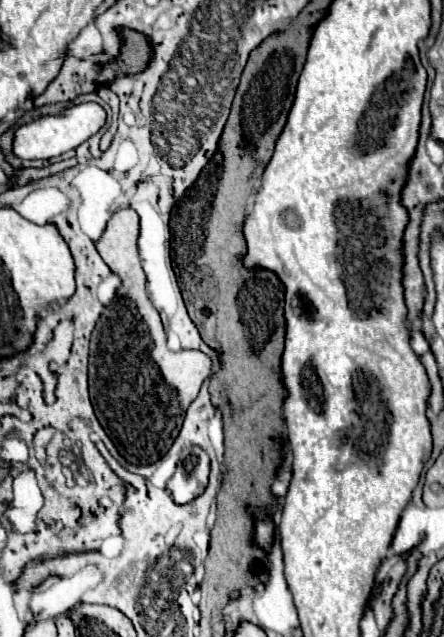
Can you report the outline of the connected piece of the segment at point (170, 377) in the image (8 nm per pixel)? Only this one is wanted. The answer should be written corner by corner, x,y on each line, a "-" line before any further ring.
122,208
110,216
104,234
98,238
98,242
94,242
98,254
110,266
110,270
120,276
122,284
114,300
104,308
104,314
96,324
96,330
92,332
88,386
96,418
106,430
106,434
112,438
118,452
124,456
126,462
136,466
146,466
158,462
170,450
174,438
180,432
186,408
198,396
202,382
210,376
212,362
200,350
170,352
166,348
166,334
160,322
160,314
150,304
146,294
146,278
142,272
136,240
138,240
138,214
132,208

